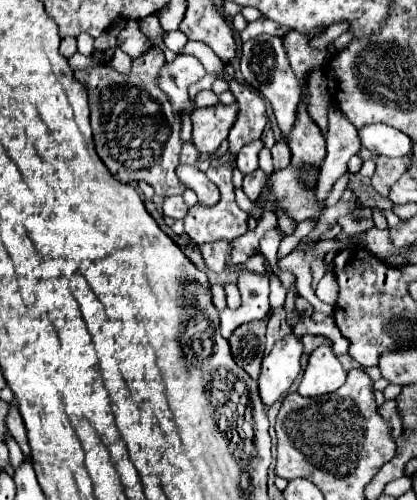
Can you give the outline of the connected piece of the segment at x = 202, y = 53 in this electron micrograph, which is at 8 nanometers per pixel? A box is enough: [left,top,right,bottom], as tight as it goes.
[182,41,234,82]

